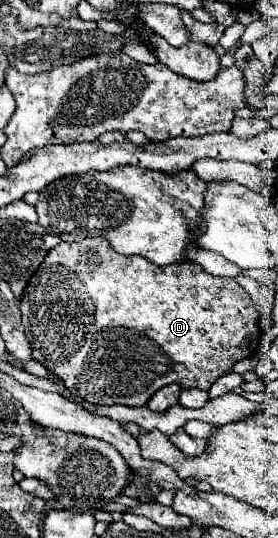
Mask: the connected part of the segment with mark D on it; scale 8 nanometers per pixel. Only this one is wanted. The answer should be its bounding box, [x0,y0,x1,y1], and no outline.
[19,238,261,406]

